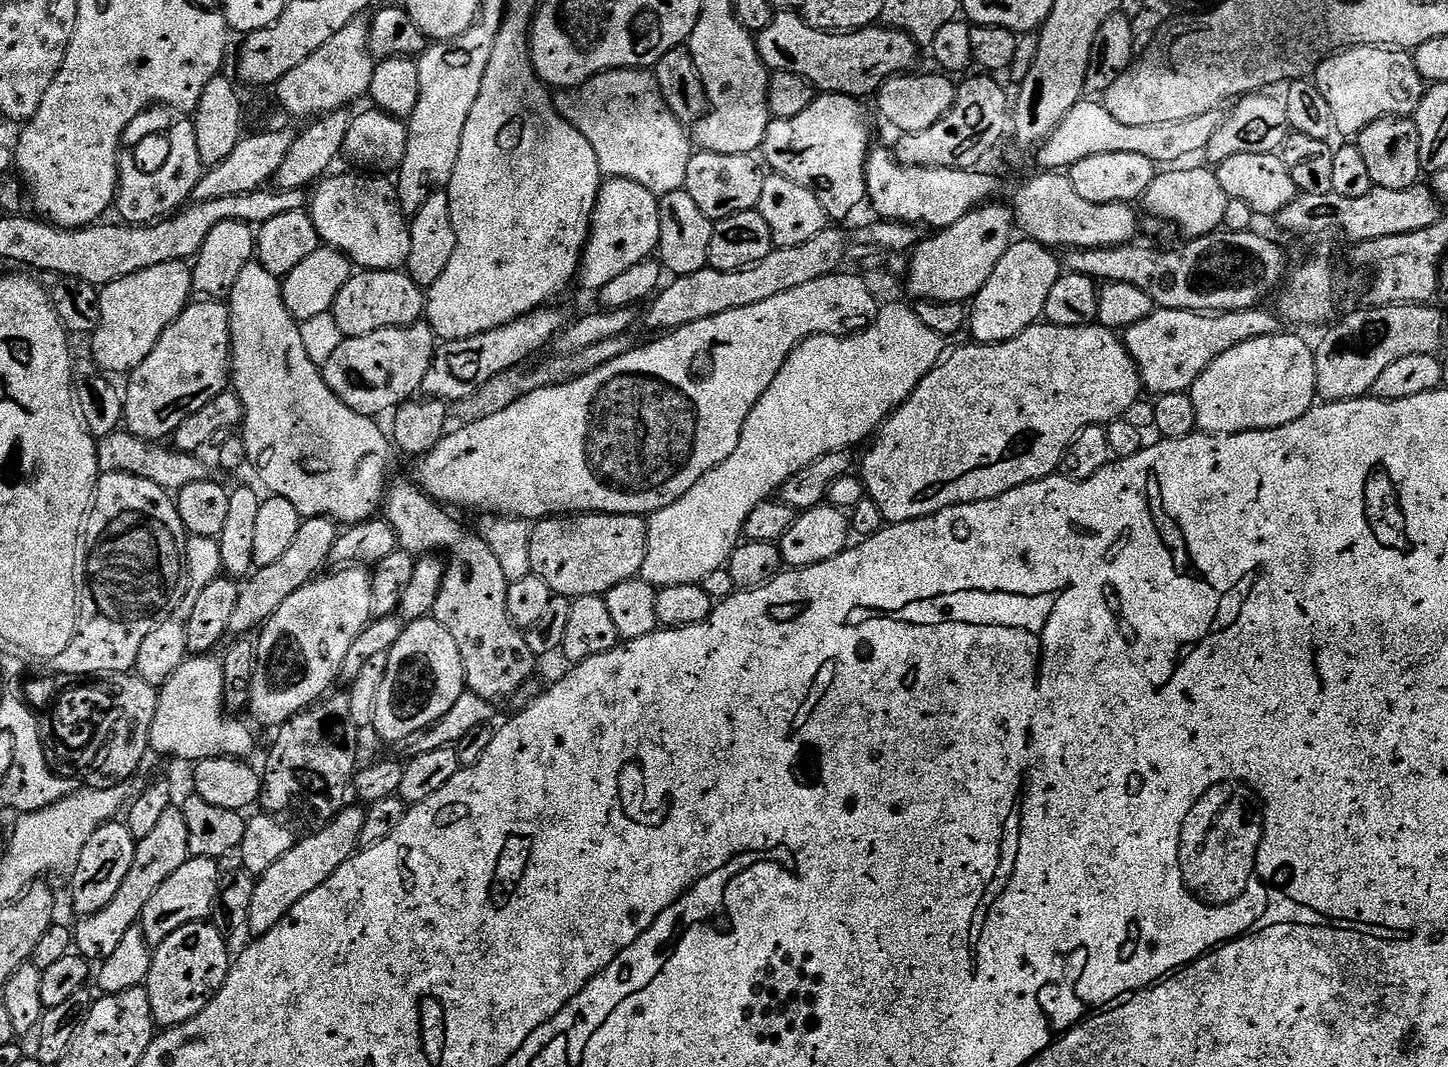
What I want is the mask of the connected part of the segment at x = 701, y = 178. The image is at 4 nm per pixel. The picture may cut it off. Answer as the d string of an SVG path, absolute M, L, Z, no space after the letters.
M697 151L686 166L686 182L683 191L694 198L698 210L706 214L713 222L725 220L734 214L753 211L762 198L762 186L765 173L760 172L761 165L755 164L752 156L742 154L714 154Z

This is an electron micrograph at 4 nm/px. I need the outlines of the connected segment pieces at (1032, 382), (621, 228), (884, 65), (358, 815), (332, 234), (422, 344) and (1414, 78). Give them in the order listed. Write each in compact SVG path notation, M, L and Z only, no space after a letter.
M1037 322L1001 344L977 344L968 342L965 348L957 352L949 351L943 361L936 365L922 382L906 398L901 408L897 408L878 429L878 435L871 441L872 449L864 456L864 465L858 468L858 475L864 485L867 499L873 500L882 510L888 524L901 524L907 520L917 520L923 516L932 516L944 508L955 504L973 504L990 498L998 498L1010 490L1035 480L1044 480L1059 469L1064 451L1070 442L1083 428L1091 424L1107 426L1114 420L1121 419L1134 406L1136 400L1141 399L1142 385L1140 373L1136 371L1136 364L1124 346L1124 341L1111 328L1102 328L1099 323L1088 324L1085 328L1059 328L1047 322Z
M605 179L592 215L592 229L578 273L579 287L599 290L630 266L649 259L660 246L660 202L646 186L629 180Z
M776 12L770 26L766 26L755 37L756 50L762 62L772 72L798 74L812 83L812 87L821 93L837 92L843 96L865 98L879 93L880 87L892 76L908 74L916 64L918 46L906 34L893 28L873 26L859 28L856 32L819 32L805 22L803 15L796 12Z
M345 806L337 812L334 819L327 821L317 832L309 834L305 840L297 839L292 849L286 851L282 858L275 862L270 870L262 873L256 881L254 899L250 901L250 918L246 925L247 931L252 931L253 937L265 936L306 894L318 890L326 878L330 878L338 870L338 866L346 863L351 856L356 855L360 848L362 830L368 821L367 811L363 807L351 808Z
M380 174L332 175L325 175L310 192L310 215L321 241L347 256L357 269L401 271L410 258L410 220L400 209L395 183Z
M424 322L411 324L409 328L387 328L365 336L350 336L338 346L338 354L322 365L324 381L350 410L380 418L383 412L391 413L401 404L407 404L423 389L426 370L430 370L437 347L436 335Z
M1374 46L1333 52L1317 66L1314 83L1330 105L1333 129L1349 138L1359 136L1370 122L1378 122L1383 116L1411 117L1426 91L1426 82L1418 74L1415 59L1407 51Z

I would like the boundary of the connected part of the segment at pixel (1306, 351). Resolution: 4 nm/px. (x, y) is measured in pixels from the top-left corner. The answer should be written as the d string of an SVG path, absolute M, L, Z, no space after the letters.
M1300 336L1254 338L1226 350L1192 384L1196 426L1204 434L1261 432L1286 426L1317 403L1316 354Z

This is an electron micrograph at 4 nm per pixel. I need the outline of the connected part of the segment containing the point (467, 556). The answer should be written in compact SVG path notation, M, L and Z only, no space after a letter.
M393 483L391 487L387 489L386 499L382 505L383 515L388 521L388 525L394 530L396 534L396 542L401 552L408 552L413 558L419 558L422 556L427 556L429 554L445 554L444 552L449 552L452 557L447 557L446 567L444 570L444 577L442 578L442 590L438 590L438 602L434 606L432 611L432 616L443 626L446 630L446 634L450 634L450 638L454 638L454 642L458 646L458 654L462 654L462 666L464 667L464 682L467 691L478 694L482 698L491 700L493 702L499 702L499 700L504 700L507 696L512 696L515 692L519 693L523 689L524 685L529 683L533 679L532 671L535 670L536 664L538 664L538 658L530 650L530 646L526 642L524 637L524 632L516 627L516 624L510 618L508 613L508 585L509 581L506 578L506 574L502 574L502 562L500 561L500 556L494 554L494 550L490 550L490 546L481 538L479 535L471 536L454 517L451 516L453 513L449 511L447 507L441 506L437 501L433 500L431 496L424 493L423 488L417 486L415 483L412 484L396 484Z

